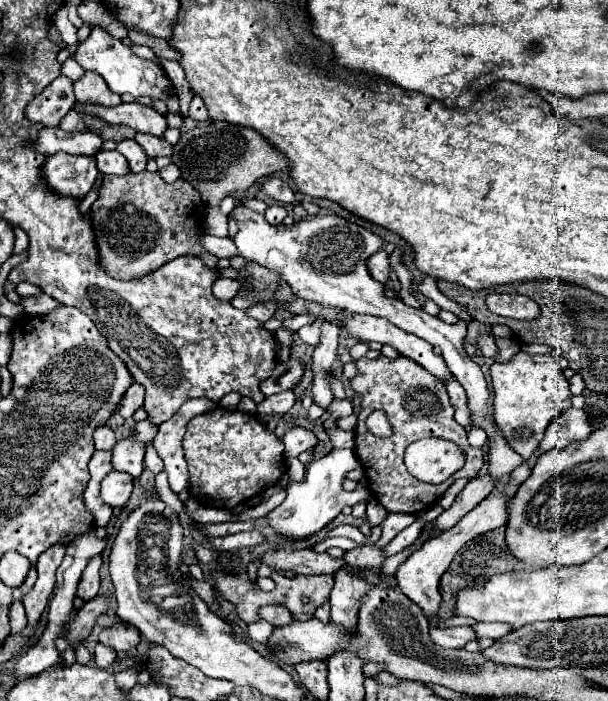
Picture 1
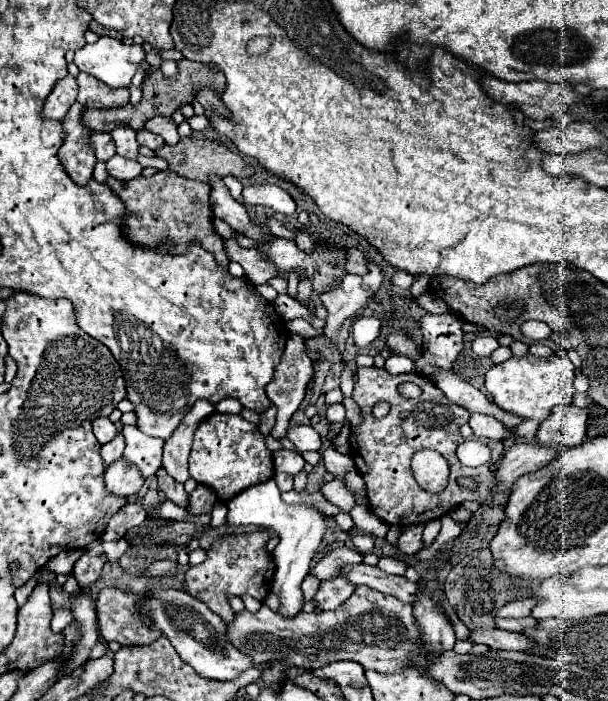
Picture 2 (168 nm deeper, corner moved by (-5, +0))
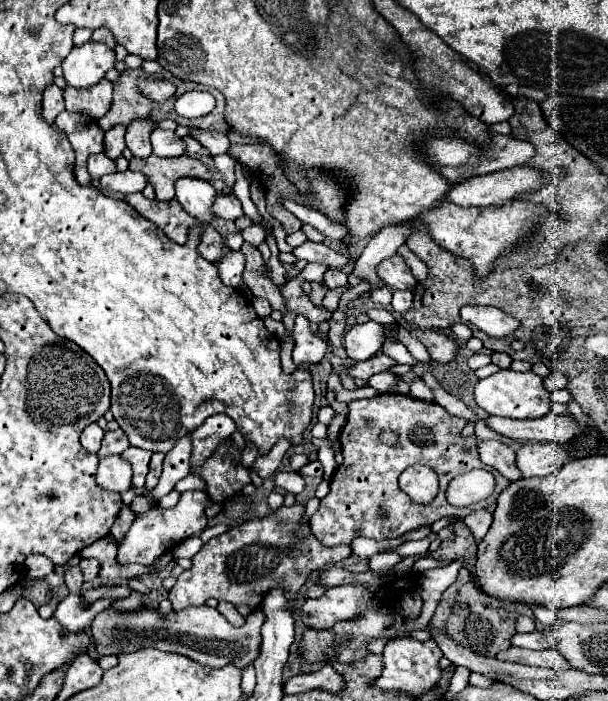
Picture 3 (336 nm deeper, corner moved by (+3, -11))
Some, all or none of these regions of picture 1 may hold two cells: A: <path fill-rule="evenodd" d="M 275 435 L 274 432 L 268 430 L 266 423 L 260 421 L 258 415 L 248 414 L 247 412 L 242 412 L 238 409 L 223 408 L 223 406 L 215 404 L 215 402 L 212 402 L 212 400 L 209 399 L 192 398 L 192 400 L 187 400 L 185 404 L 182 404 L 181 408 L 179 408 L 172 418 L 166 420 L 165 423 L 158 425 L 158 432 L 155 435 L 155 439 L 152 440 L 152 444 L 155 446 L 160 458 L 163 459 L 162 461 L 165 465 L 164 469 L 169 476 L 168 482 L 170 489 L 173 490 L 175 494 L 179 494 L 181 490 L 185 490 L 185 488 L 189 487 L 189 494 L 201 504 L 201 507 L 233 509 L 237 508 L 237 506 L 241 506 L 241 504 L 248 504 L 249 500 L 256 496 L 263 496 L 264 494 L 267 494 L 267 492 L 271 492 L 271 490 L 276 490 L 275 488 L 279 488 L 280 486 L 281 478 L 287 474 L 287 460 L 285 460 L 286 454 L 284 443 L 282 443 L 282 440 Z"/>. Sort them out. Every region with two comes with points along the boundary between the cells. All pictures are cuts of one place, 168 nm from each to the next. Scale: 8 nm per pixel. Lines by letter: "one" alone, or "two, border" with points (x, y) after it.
A: two, border (217, 406), (198, 413), (185, 426), (181, 446), (184, 460), (187, 464), (188, 486)

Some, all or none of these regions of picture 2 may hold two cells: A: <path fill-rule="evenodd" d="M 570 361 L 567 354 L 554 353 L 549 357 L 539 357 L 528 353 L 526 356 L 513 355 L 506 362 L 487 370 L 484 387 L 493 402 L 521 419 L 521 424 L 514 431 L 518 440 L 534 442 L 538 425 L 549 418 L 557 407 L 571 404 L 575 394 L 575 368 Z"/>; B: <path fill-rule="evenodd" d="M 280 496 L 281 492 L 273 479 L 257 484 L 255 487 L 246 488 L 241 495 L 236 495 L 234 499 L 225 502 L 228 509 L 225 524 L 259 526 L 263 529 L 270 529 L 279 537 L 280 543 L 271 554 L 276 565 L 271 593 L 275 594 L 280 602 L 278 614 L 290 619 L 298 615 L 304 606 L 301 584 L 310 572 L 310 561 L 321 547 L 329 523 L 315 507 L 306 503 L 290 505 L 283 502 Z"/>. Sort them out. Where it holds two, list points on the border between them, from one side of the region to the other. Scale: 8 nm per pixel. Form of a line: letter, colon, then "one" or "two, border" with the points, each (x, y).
A: one
B: one

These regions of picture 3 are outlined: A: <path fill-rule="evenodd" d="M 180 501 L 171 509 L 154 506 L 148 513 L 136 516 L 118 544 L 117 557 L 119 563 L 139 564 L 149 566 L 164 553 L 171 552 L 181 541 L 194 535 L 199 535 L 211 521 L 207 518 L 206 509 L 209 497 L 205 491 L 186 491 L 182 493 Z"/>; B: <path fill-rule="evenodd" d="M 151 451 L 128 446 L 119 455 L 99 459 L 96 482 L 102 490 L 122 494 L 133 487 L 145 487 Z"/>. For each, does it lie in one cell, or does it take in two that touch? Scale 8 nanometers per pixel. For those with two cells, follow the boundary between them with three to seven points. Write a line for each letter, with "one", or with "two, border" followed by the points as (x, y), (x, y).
A: one
B: two, border (121, 454), (131, 467), (131, 483), (133, 485)

